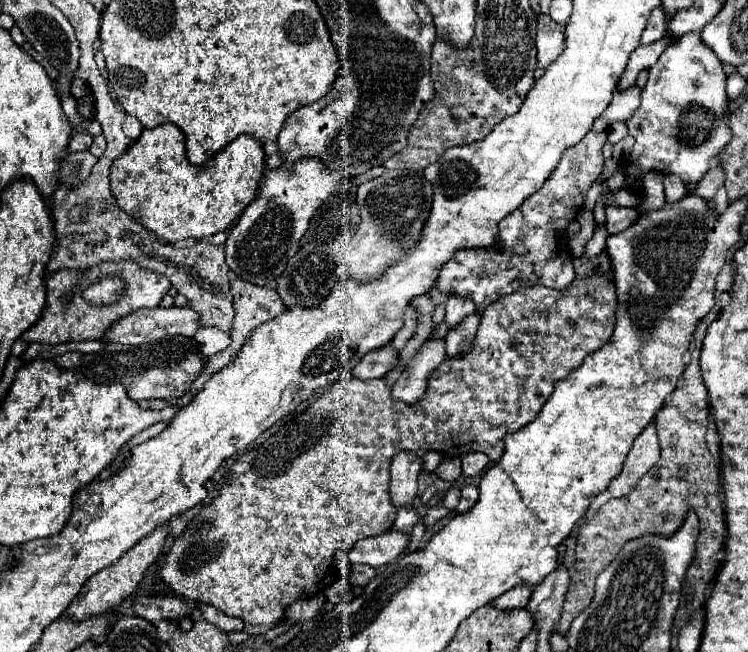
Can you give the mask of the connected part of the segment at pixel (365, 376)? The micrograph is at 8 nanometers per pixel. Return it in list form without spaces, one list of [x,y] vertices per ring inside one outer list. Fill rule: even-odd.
[[[380,347],[362,357],[362,361],[352,369],[352,375],[360,381],[370,381],[376,377],[384,377],[398,361],[398,351],[392,347]]]

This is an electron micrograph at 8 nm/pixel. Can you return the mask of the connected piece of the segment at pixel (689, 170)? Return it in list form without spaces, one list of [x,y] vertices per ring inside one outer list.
[[[696,31],[696,33],[688,33],[688,35],[684,35],[684,37],[680,37],[680,39],[676,39],[662,55],[660,55],[660,59],[658,59],[658,63],[650,69],[650,75],[648,75],[648,83],[646,83],[646,87],[642,89],[642,105],[640,105],[640,109],[634,113],[634,117],[630,117],[628,121],[626,121],[626,125],[628,125],[628,133],[636,139],[636,143],[634,143],[634,147],[632,147],[632,153],[628,155],[628,159],[626,159],[626,165],[624,165],[624,175],[626,175],[626,183],[628,183],[628,187],[630,189],[640,189],[638,193],[642,193],[642,185],[644,185],[644,175],[646,173],[650,173],[650,171],[654,171],[654,173],[662,173],[662,175],[678,175],[686,185],[696,185],[696,183],[700,183],[700,179],[708,173],[708,169],[710,169],[710,159],[714,159],[714,157],[718,157],[722,151],[724,151],[724,147],[730,143],[730,139],[732,139],[732,129],[728,127],[728,93],[726,93],[726,73],[724,73],[724,67],[722,67],[722,61],[714,55],[714,51],[710,49],[710,47],[706,47],[702,41],[700,41],[700,33]]]

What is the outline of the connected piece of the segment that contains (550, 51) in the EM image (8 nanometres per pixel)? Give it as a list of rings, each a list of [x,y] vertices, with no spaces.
[[[538,15],[536,47],[538,47],[538,67],[542,69],[546,69],[548,63],[552,63],[564,49],[564,27],[554,23],[550,15]]]

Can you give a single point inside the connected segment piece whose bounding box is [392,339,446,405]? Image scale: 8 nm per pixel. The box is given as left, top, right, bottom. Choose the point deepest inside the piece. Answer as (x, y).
(411, 387)

